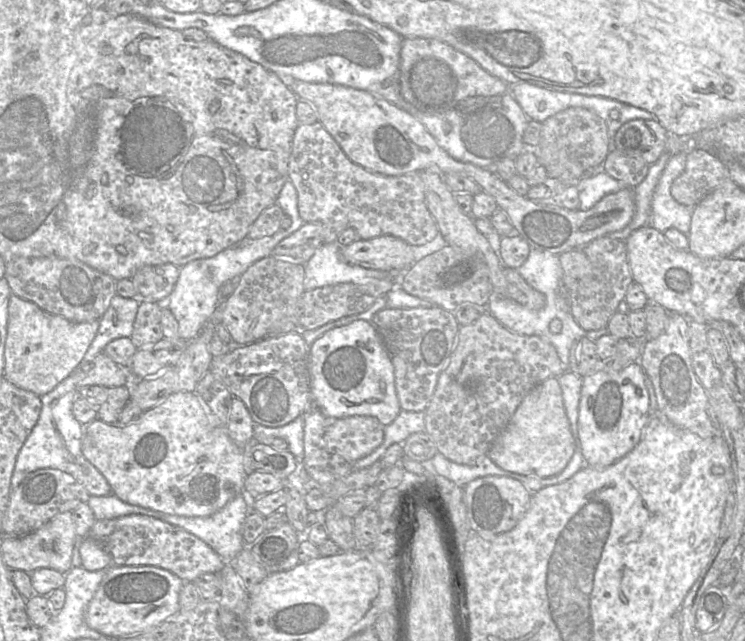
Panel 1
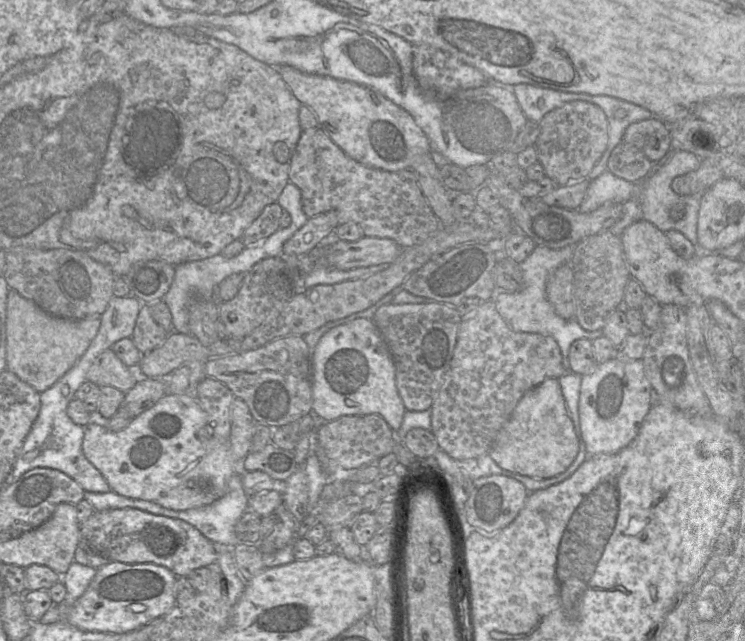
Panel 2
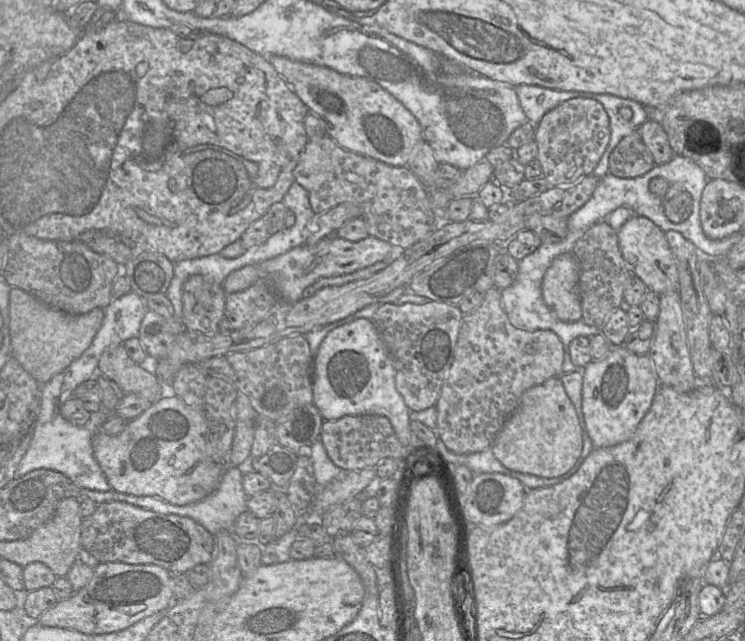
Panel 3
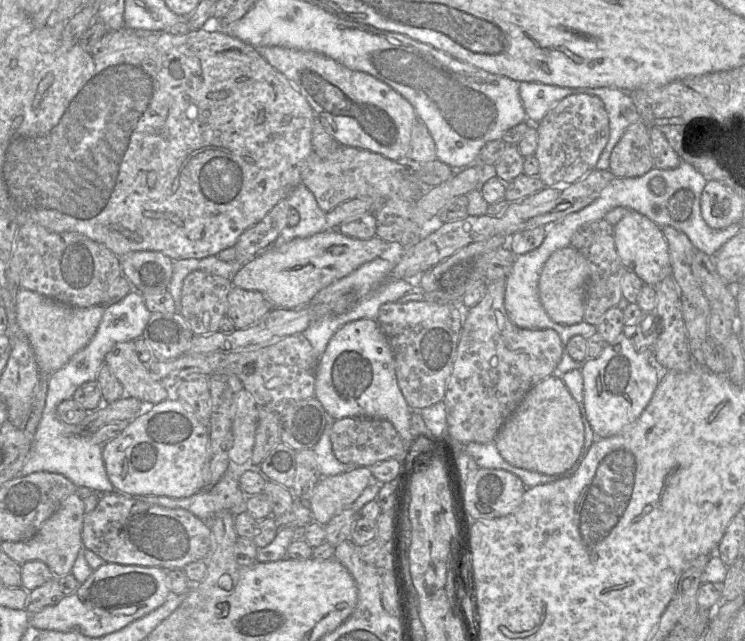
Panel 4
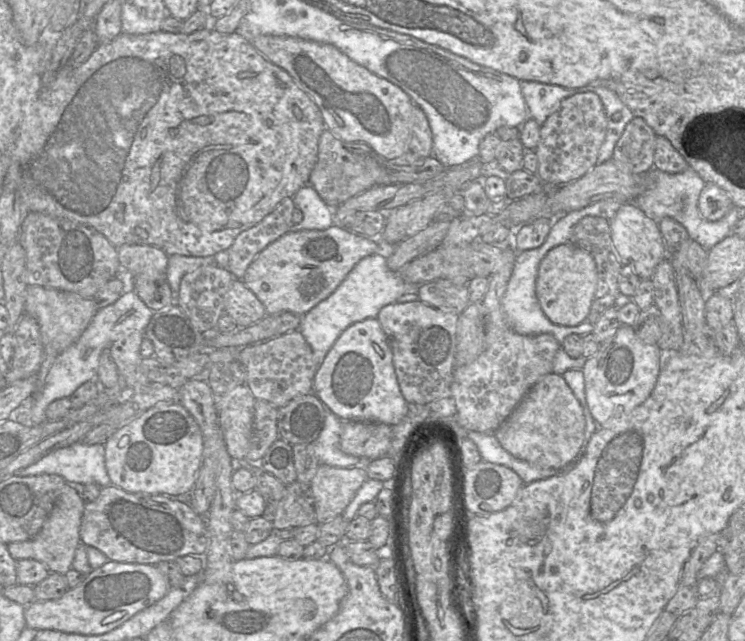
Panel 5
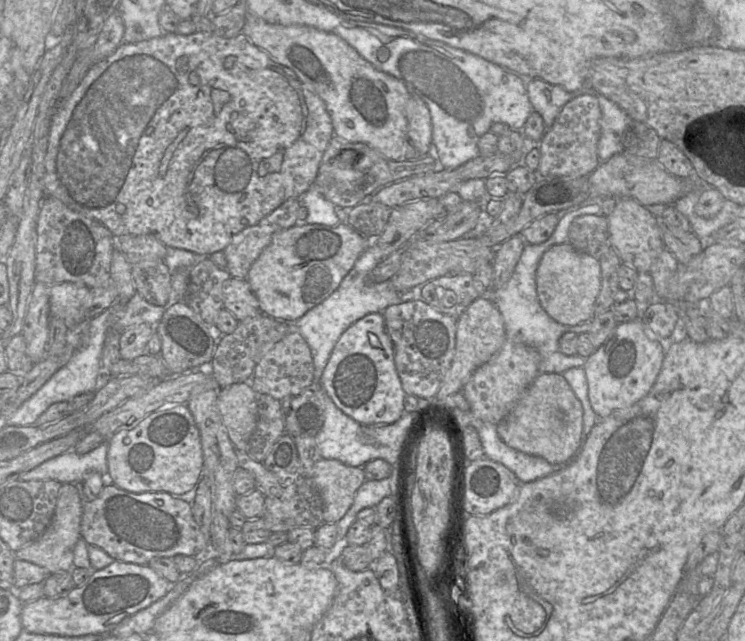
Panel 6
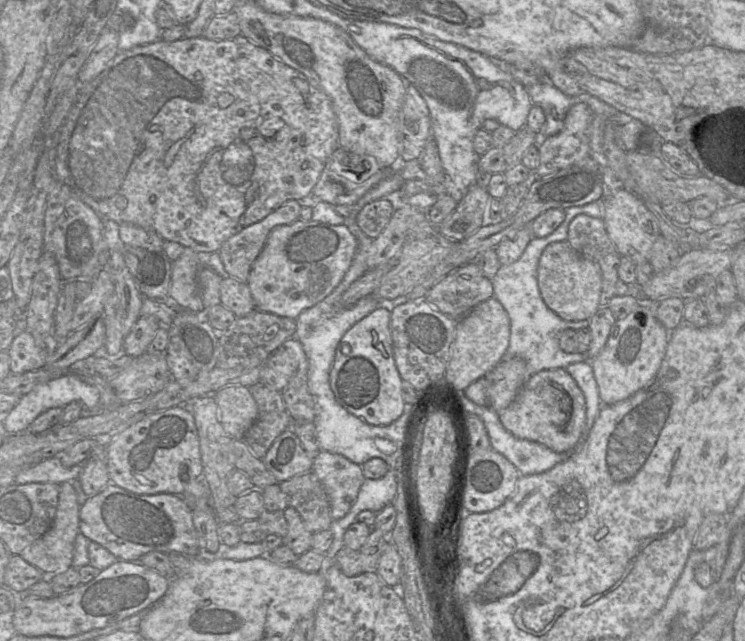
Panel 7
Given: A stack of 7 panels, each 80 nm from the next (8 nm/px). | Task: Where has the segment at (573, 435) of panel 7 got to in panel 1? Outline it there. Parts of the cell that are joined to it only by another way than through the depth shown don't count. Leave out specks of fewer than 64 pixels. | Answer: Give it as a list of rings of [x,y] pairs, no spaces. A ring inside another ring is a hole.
[[[551,377],[533,388],[493,442],[488,457],[501,469],[523,476],[552,478],[569,464],[575,451],[558,378]]]

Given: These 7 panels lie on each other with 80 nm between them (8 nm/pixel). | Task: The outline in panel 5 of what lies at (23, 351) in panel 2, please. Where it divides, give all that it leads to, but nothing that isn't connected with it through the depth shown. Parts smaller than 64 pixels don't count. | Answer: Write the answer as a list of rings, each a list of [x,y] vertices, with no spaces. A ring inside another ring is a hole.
[[[28,286],[25,294],[24,311],[26,315],[37,321],[44,350],[46,350],[46,346],[52,346],[58,354],[61,354],[79,339],[98,309],[93,299],[83,298],[73,292]]]

